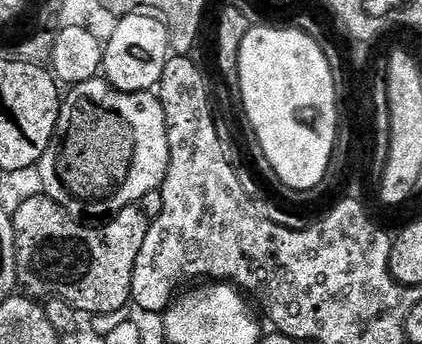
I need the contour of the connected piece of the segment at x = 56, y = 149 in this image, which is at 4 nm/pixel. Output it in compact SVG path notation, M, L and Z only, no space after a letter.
M97 76L86 80L84 83L73 85L71 89L63 95L60 103L60 115L58 116L58 124L56 131L52 137L52 143L46 148L46 152L38 163L38 171L40 170L40 182L44 185L43 193L50 200L54 200L68 214L73 216L84 216L80 214L108 214L107 216L115 216L121 210L128 206L137 205L146 196L146 192L154 192L164 185L164 177L168 171L170 164L170 144L168 143L168 129L166 128L166 116L164 115L164 105L160 103L159 97L155 93L135 93L128 91L119 91L103 77Z

